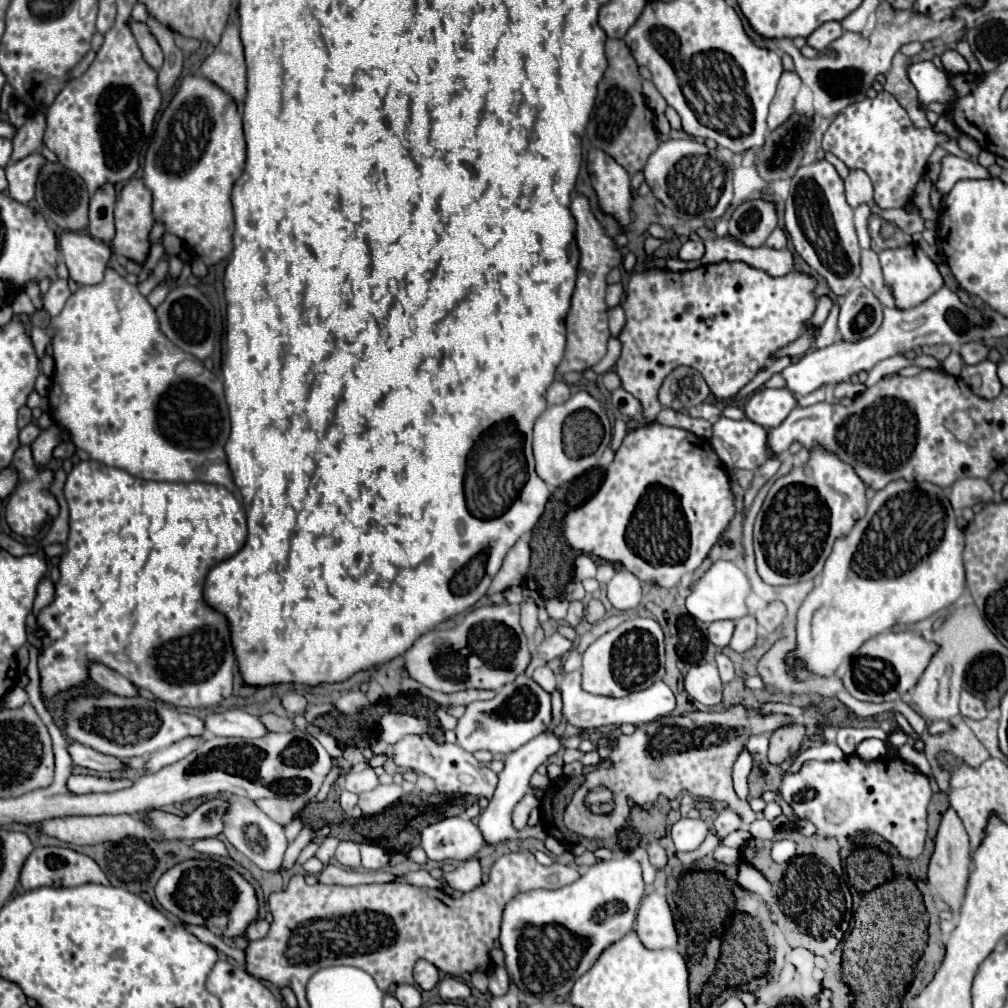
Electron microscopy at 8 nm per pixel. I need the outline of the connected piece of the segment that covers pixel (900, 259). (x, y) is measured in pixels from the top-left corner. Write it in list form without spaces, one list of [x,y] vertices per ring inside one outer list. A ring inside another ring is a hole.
[[[914,244],[880,252],[880,264],[884,270],[884,280],[894,292],[898,308],[914,308],[914,306],[922,304],[924,300],[928,300],[934,292],[938,292],[938,288],[944,286],[944,280],[938,272],[936,264]]]

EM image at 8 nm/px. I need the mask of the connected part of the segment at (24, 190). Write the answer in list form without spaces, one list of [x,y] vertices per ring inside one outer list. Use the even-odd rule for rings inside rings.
[[[32,154],[20,162],[10,162],[6,166],[8,196],[12,200],[20,204],[28,204],[34,198],[34,186],[42,164],[44,164],[44,158],[40,154]]]

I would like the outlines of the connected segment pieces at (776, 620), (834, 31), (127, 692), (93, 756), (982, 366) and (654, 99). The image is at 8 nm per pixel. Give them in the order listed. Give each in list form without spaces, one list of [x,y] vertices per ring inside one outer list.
[[[772,602],[772,604],[768,604],[764,610],[758,610],[758,612],[756,612],[758,624],[760,624],[764,630],[768,630],[768,632],[776,630],[776,628],[782,624],[784,616],[786,616],[786,606],[784,606],[784,604],[778,604],[778,602]]]
[[[826,22],[820,28],[816,28],[810,36],[808,36],[808,44],[816,50],[824,50],[830,42],[834,42],[836,38],[842,36],[842,26],[840,22]]]
[[[90,662],[88,674],[90,674],[90,678],[92,678],[100,688],[110,690],[110,692],[114,692],[114,694],[118,694],[118,696],[136,696],[136,694],[138,694],[136,688],[134,688],[134,684],[132,684],[128,678],[124,678],[122,674],[118,674],[118,672],[114,672],[114,670],[106,668],[106,666],[100,664],[100,662]]]
[[[70,742],[66,744],[66,750],[72,758],[72,764],[74,766],[82,766],[82,768],[88,768],[88,770],[106,770],[106,772],[112,772],[112,770],[120,770],[124,768],[124,764],[112,756],[106,756],[106,754],[100,754],[84,744],[78,744],[78,742]]]
[[[982,360],[980,364],[974,364],[974,366],[962,366],[960,378],[970,386],[970,390],[976,396],[984,400],[996,398],[1002,390],[1002,384],[996,374],[996,364],[990,360]]]
[[[644,80],[644,98],[648,100],[648,106],[660,116],[660,114],[664,114],[664,110],[666,110],[666,102],[664,102],[664,98],[660,96],[660,92],[656,90],[656,86],[652,84],[652,82],[648,82],[648,80]]]

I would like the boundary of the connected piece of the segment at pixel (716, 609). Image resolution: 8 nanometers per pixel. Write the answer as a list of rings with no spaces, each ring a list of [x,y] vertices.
[[[716,560],[692,588],[690,596],[686,598],[686,608],[694,618],[706,624],[714,620],[738,620],[744,614],[748,614],[748,608],[746,608],[748,592],[750,592],[748,576],[736,564],[728,560]]]

